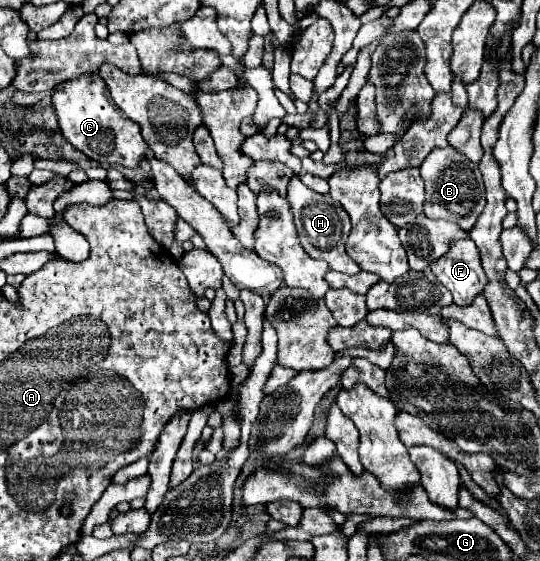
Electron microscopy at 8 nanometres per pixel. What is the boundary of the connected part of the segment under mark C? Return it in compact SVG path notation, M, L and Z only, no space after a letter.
M83 74L53 88L53 108L63 136L91 160L103 166L121 164L127 168L139 166L145 158L147 144L141 136L139 124L129 120L111 100L109 88L99 74Z

